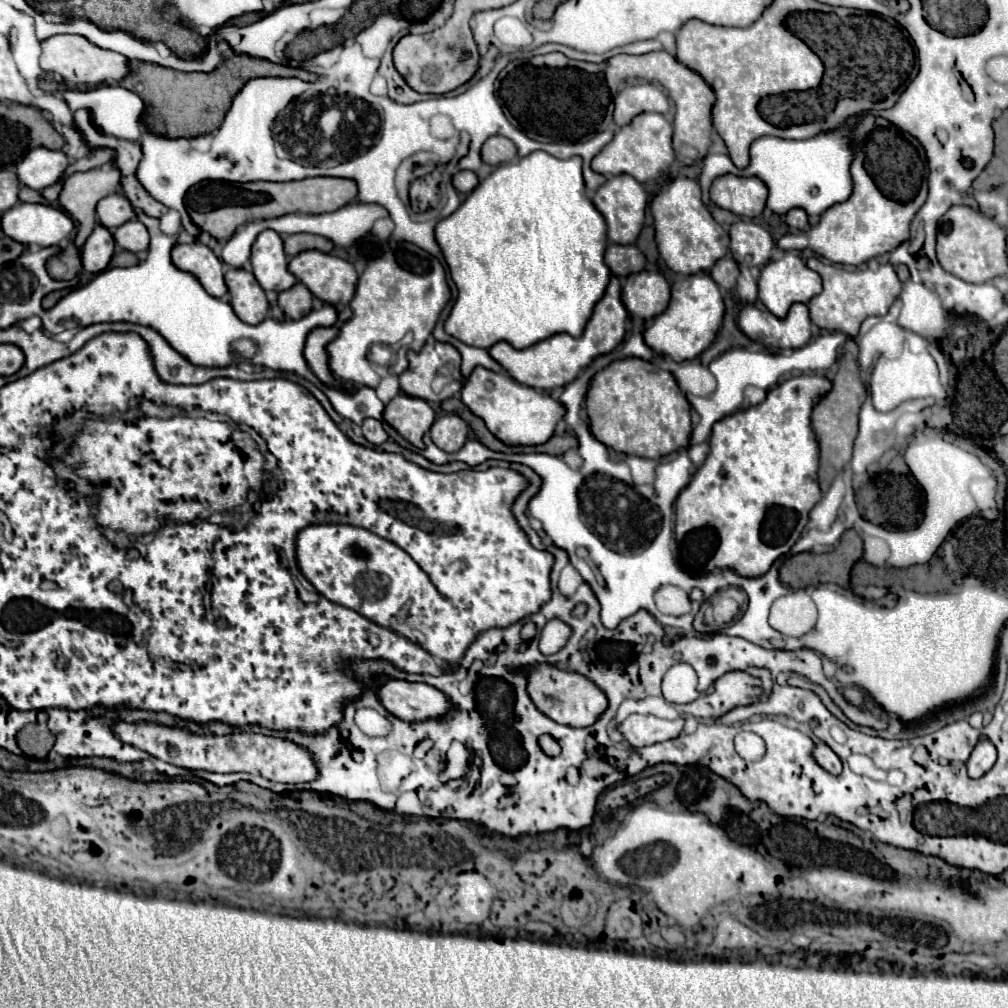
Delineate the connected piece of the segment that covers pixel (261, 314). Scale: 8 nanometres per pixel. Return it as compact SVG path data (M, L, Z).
M230 268L224 274L224 282L230 292L230 304L236 316L246 324L260 324L268 312L268 300L252 272L242 268Z

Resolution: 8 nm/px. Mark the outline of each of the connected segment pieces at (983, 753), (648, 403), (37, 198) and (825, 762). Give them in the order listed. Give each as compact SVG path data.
M980 740L976 744L976 748L972 750L966 768L968 768L968 776L970 778L980 778L984 776L996 762L996 748L990 740Z
M614 360L596 372L586 394L586 412L594 438L616 452L658 460L688 446L692 430L690 404L674 376L666 370L652 368L646 360Z
M20 186L18 198L20 198L20 202L34 202L34 204L42 204L44 202L42 194L36 192L36 190L32 190L32 188L28 188L28 186Z
M814 740L812 756L814 756L814 760L816 760L826 772L830 772L830 774L834 774L834 776L838 776L838 774L842 772L842 762L840 762L840 758L838 758L838 756L830 750L830 746L826 746L824 742Z

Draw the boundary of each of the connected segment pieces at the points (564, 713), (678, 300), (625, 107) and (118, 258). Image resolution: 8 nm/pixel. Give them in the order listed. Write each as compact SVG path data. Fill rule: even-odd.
M534 664L532 668L522 670L528 676L528 696L540 712L552 718L558 724L566 726L592 726L598 716L606 710L608 700L592 680L580 676L578 672L564 672L552 664Z
M694 274L686 276L680 282L672 284L672 300L660 316L652 320L652 324L644 332L644 342L652 352L666 354L674 362L694 360L700 356L714 340L722 326L724 318L724 300L720 296L720 290L716 282L708 274Z
M636 84L626 86L614 100L614 122L618 126L630 124L634 116L642 112L666 114L670 110L668 98L658 84Z
M122 250L122 252L114 254L114 258L112 258L110 266L112 266L112 268L114 268L114 266L134 266L136 262L138 262L136 254L132 254L132 252L126 252L126 250Z

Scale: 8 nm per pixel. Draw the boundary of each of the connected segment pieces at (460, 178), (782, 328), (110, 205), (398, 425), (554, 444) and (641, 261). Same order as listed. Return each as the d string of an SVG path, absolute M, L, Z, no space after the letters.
M460 170L460 172L456 172L452 176L452 184L454 184L454 188L458 192L470 194L472 188L476 188L476 184L478 184L478 176L474 172L470 172L470 170Z
M744 304L738 316L740 330L752 338L762 338L768 346L788 350L804 346L812 336L812 320L806 304L792 304L786 318L776 318L768 310L758 310L754 304Z
M114 194L114 196L102 198L96 206L96 214L98 214L100 224L104 224L104 228L108 228L108 230L114 230L114 228L122 226L124 222L128 222L130 218L134 218L132 204L128 202L128 198L124 194Z
M398 394L384 408L384 420L416 448L424 448L422 436L430 430L434 418L436 414L428 402L406 394Z
M552 436L546 444L544 444L544 452L552 454L552 456L562 456L566 450L574 448L576 440L574 436Z
M610 244L606 250L606 264L614 276L628 276L632 272L644 270L646 258L636 246L622 246L622 244Z

